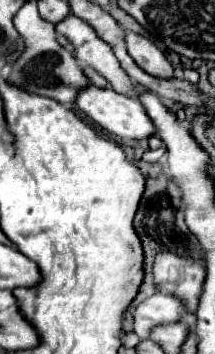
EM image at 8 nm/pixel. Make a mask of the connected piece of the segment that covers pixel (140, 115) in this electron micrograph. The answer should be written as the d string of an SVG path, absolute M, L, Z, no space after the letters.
M88 85L84 89L80 89L78 97L76 97L76 105L80 111L84 111L92 121L96 121L102 129L122 137L122 139L148 139L150 135L156 133L154 123L150 121L150 117L146 115L146 111L142 109L142 103L138 99L126 97L116 93L110 87L96 87L96 85Z

